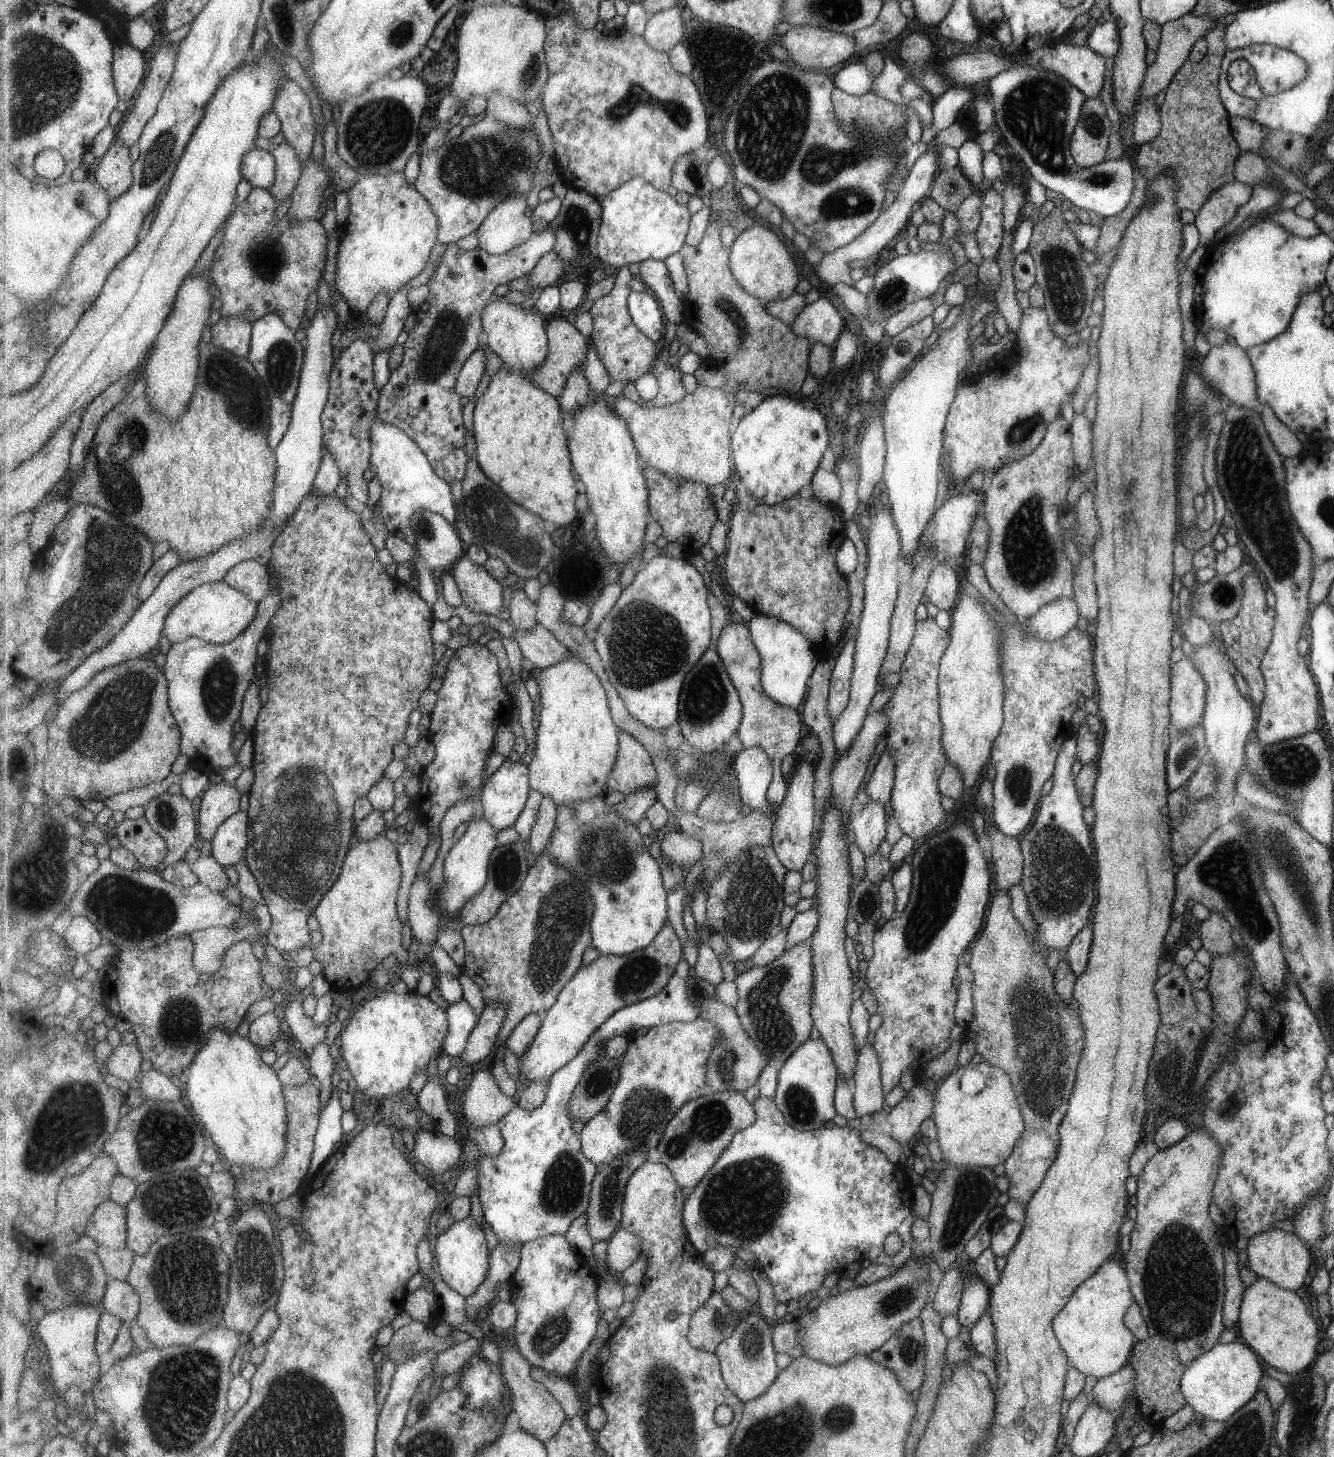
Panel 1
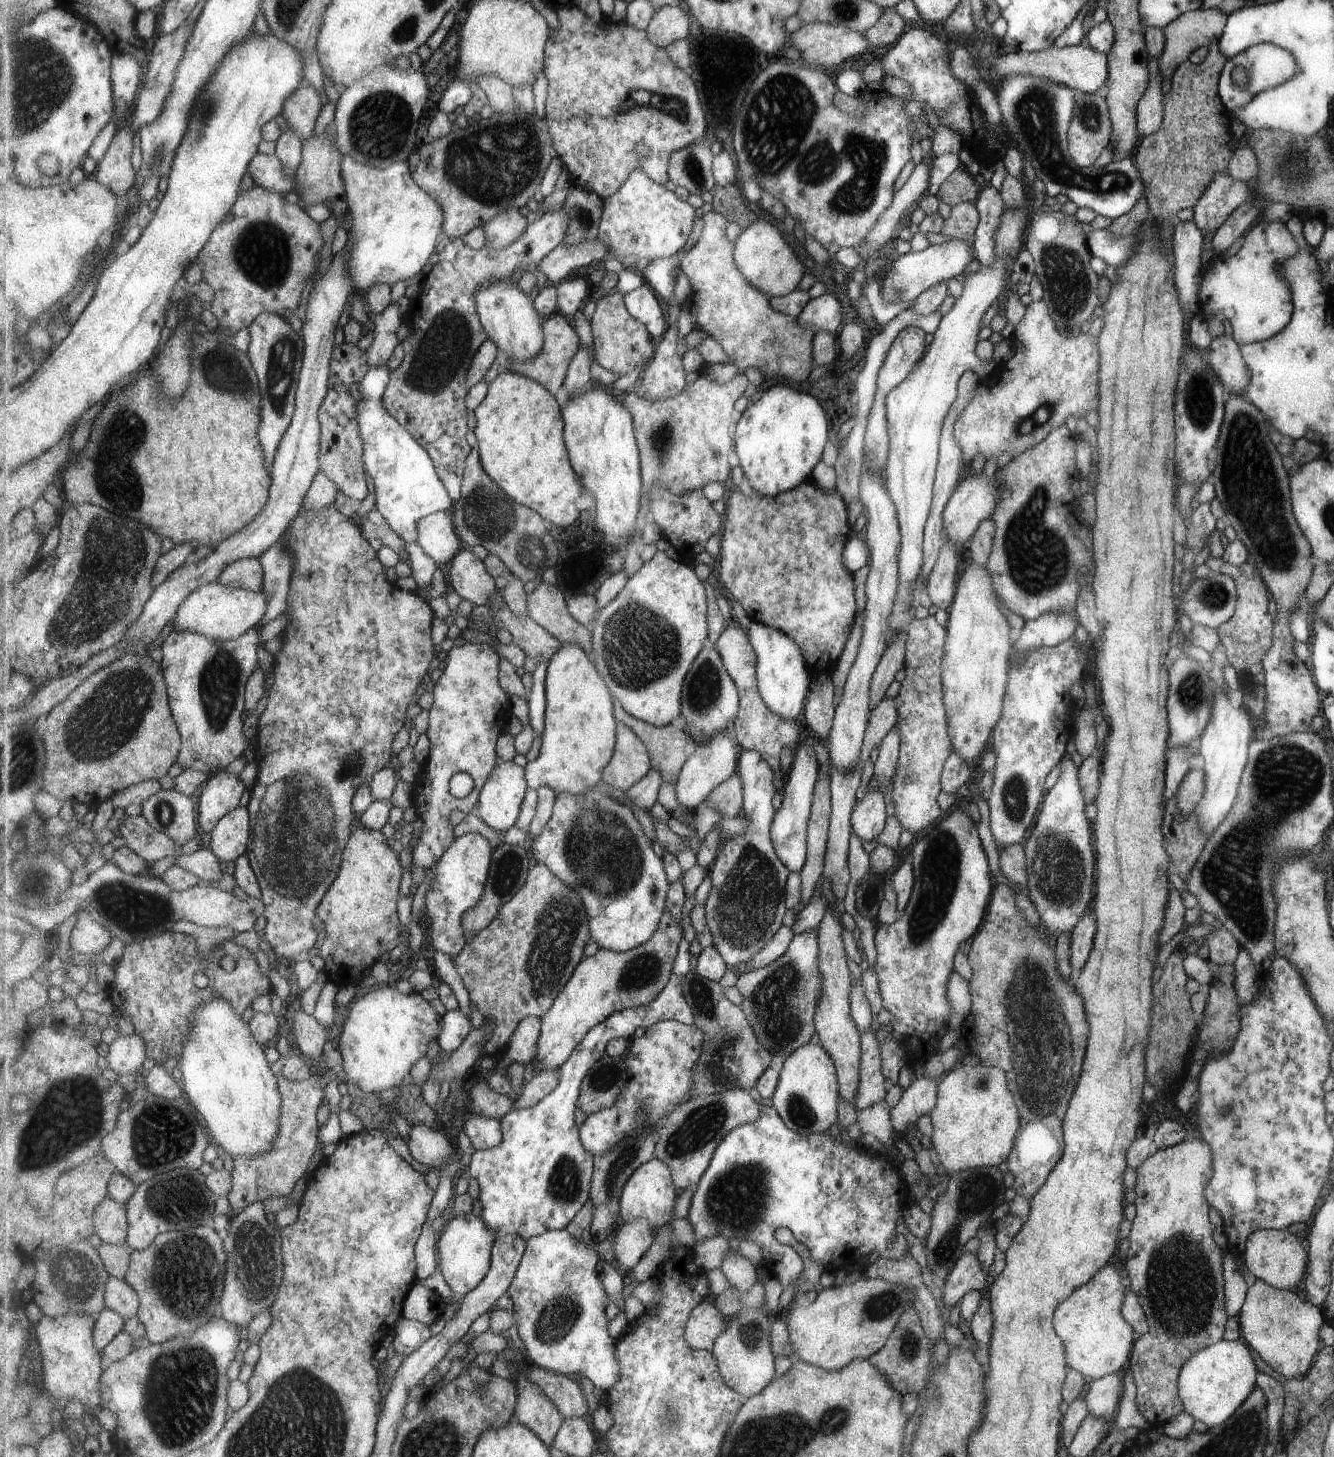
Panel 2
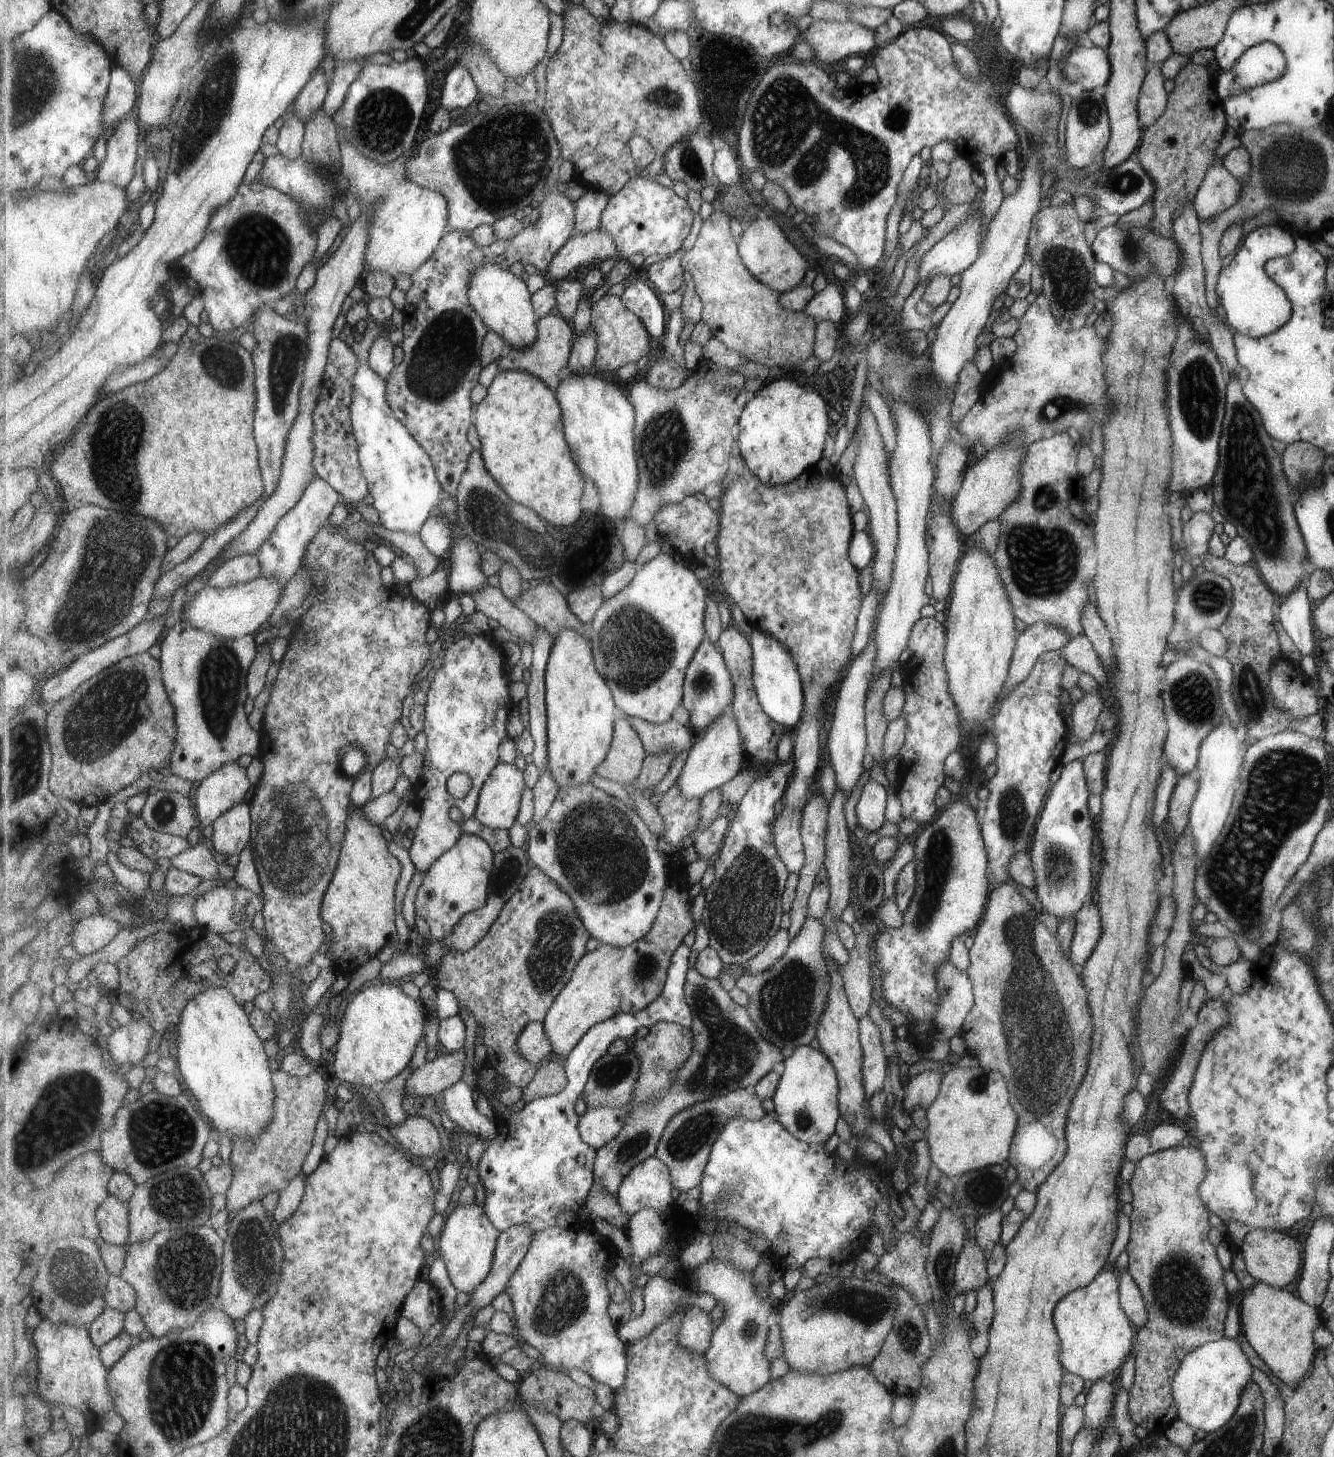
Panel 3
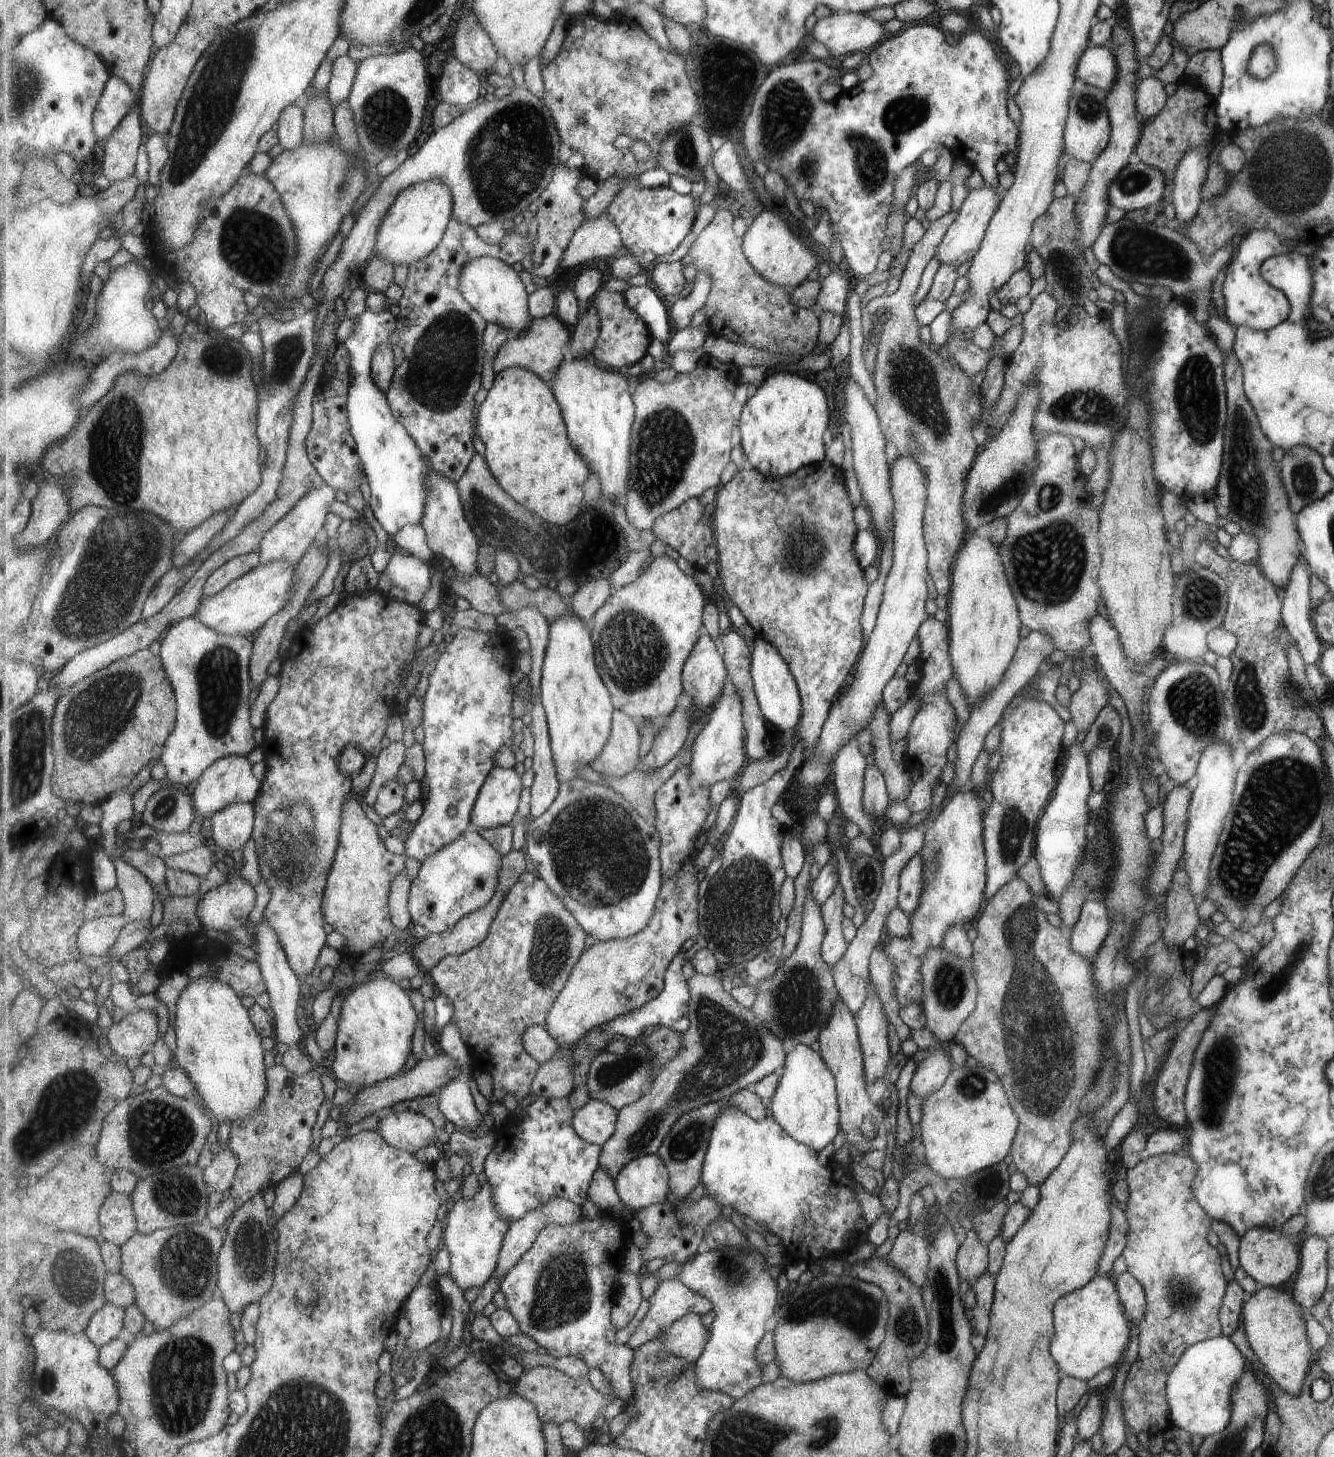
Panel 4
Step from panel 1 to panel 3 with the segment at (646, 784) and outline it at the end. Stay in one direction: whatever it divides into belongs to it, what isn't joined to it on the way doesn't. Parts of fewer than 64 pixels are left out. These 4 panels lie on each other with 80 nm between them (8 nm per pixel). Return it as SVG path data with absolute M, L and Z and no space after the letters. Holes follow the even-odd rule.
M618 713L609 757L605 758L597 772L604 779L624 786L639 779L648 756L630 718L626 714Z

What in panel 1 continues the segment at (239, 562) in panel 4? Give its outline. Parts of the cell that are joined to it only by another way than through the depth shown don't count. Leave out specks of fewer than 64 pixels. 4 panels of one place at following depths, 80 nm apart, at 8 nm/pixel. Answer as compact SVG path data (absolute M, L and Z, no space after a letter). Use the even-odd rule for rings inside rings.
M254 559L240 562L224 578L229 586L244 592L250 599L260 603L272 593L272 576L267 565Z

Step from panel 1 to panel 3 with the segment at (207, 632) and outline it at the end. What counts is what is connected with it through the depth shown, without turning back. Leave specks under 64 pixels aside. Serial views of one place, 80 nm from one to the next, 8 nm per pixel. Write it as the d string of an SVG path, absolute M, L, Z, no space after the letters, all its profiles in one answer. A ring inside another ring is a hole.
M259 574L251 582L233 584L223 590L207 585L195 596L193 602L185 606L185 614L181 616L189 620L195 628L224 638L241 638L248 634L256 634L266 627L271 614L275 612L284 592L277 576Z

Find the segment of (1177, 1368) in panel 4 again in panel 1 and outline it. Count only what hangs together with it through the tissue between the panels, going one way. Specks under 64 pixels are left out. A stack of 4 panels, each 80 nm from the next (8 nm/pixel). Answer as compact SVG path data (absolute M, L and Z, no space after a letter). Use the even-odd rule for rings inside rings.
M1239 1342L1217 1343L1207 1353L1200 1354L1181 1376L1180 1390L1194 1412L1201 1414L1205 1421L1223 1422L1237 1409L1252 1400L1261 1386L1263 1370L1257 1356Z

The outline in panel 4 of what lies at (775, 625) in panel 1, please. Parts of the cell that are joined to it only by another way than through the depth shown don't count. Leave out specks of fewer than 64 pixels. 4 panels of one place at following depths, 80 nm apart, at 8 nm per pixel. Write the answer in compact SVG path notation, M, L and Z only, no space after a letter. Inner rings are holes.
M756 636L753 643L752 677L753 684L765 716L783 732L794 733L801 722L804 705L795 675L780 650L768 640Z

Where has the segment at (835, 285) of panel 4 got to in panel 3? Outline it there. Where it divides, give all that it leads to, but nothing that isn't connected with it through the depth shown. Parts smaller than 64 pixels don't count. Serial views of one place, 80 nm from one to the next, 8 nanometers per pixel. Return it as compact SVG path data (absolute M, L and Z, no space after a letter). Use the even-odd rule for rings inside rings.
M829 284L823 291L814 294L805 306L805 316L813 318L815 323L829 320L836 324L843 318L844 312L847 312L844 306L845 300L842 299L840 288Z

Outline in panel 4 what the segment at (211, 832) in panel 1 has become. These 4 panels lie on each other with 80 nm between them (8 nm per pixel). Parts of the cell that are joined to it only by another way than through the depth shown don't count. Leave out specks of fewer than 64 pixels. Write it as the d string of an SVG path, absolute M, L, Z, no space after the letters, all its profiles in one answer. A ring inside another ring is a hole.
M230 756L212 764L197 780L192 797L200 818L210 817L235 803L255 802L262 787L262 780L253 774L253 766L245 757Z

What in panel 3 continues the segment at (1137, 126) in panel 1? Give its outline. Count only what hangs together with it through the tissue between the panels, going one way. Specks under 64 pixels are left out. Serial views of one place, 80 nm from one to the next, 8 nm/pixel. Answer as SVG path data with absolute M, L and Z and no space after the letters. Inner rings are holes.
M1160 66L1147 69L1144 83L1140 89L1140 97L1137 102L1137 114L1140 115L1141 128L1148 128L1164 113L1168 105L1167 95L1163 90L1165 79L1161 76Z

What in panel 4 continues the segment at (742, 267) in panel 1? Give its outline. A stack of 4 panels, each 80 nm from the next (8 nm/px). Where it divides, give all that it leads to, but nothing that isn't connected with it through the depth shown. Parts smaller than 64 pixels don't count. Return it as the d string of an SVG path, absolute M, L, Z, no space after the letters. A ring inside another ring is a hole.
M764 211L751 220L749 230L744 234L744 251L757 272L772 283L795 289L803 284L809 270L815 266L813 254L805 244L789 230L789 226L775 212Z

